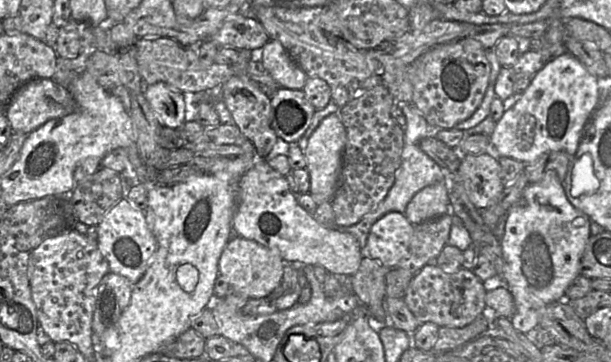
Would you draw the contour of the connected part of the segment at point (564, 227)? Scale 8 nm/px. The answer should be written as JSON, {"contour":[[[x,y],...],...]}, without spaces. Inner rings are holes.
{"contour":[[[549,171],[537,183],[528,184],[519,201],[510,208],[501,240],[505,260],[503,280],[515,303],[511,322],[523,334],[531,335],[540,323],[540,309],[559,301],[569,284],[580,274],[580,262],[590,235],[590,219],[568,200],[563,184],[554,171]]]}

